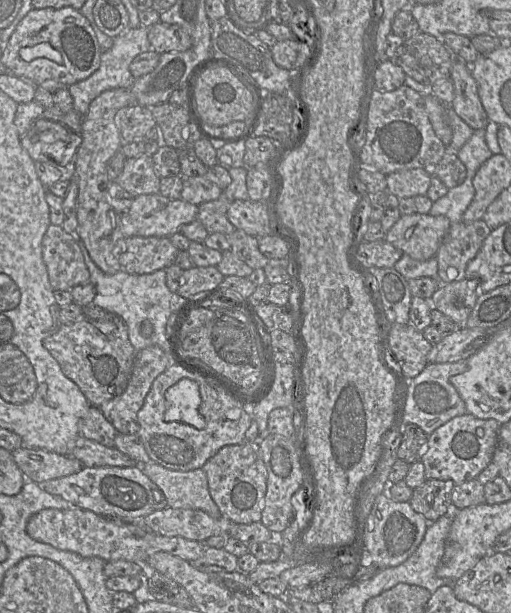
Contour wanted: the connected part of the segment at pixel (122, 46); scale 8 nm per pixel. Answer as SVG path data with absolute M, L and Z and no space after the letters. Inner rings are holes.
M148 27L129 28L122 35L115 37L112 47L102 53L99 68L88 78L69 86L73 97L73 109L84 116L92 101L104 91L130 88L135 79L130 72L130 64L137 55L148 51L153 51L148 39Z

